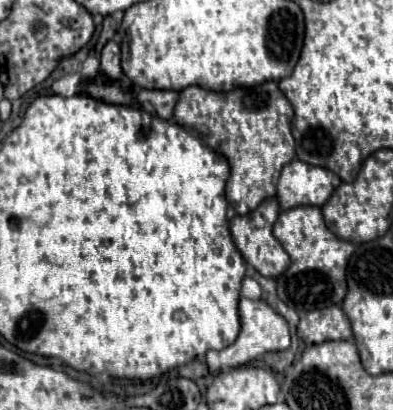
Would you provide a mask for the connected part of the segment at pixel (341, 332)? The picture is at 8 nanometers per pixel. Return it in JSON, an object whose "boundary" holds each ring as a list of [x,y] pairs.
{"boundary":[[[339,305],[307,313],[297,325],[297,335],[307,343],[323,343],[331,339],[351,339],[353,329]]]}

